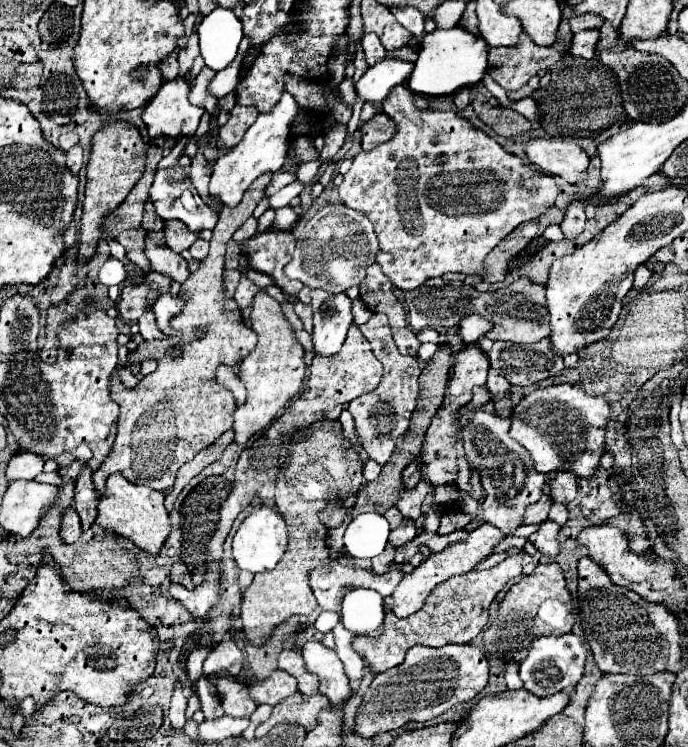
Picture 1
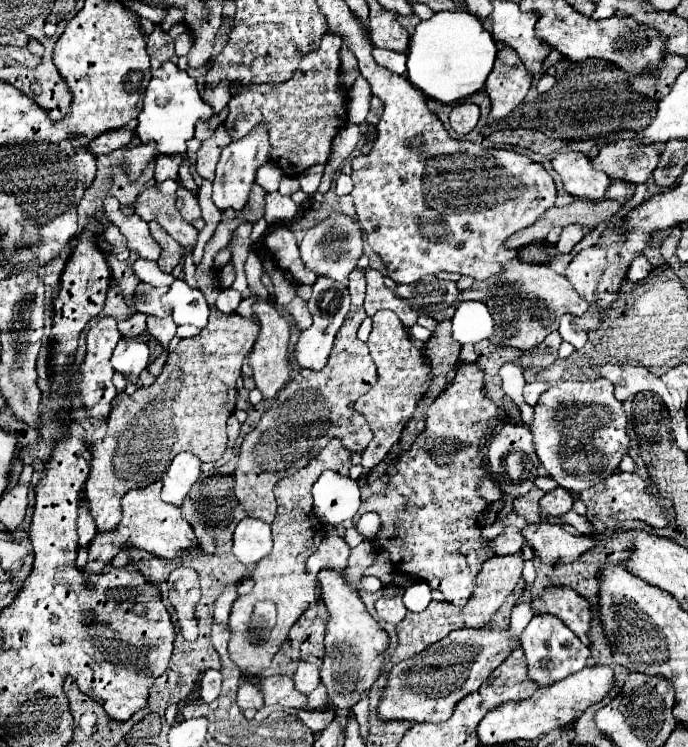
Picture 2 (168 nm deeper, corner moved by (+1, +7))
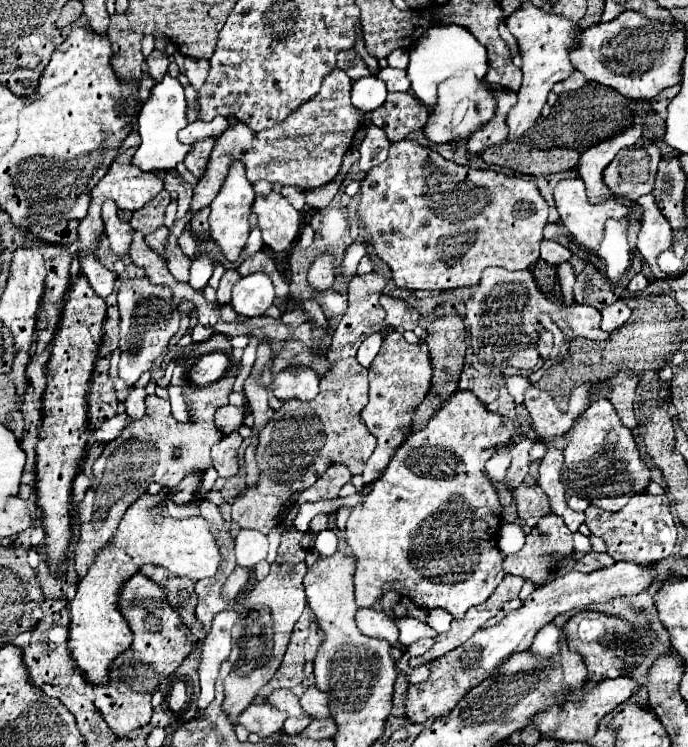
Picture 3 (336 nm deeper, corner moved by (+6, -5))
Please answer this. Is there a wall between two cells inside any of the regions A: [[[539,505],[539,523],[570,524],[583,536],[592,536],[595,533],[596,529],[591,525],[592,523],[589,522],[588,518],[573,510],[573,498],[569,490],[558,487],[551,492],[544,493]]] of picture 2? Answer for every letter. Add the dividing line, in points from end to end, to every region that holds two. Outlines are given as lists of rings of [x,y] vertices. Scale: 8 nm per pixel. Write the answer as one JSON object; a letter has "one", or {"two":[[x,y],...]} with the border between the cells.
{"A":{"two":[[572,508],[559,517],[550,517],[547,522]]}}

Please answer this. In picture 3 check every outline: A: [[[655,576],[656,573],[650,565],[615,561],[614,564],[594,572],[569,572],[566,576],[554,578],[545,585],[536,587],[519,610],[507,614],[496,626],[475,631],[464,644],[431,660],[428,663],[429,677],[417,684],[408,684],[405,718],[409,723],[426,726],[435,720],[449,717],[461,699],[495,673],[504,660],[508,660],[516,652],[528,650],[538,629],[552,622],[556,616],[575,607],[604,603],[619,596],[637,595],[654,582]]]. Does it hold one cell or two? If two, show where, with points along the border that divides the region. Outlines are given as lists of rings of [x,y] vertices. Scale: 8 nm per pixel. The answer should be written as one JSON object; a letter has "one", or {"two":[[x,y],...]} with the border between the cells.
{"A":"one"}

